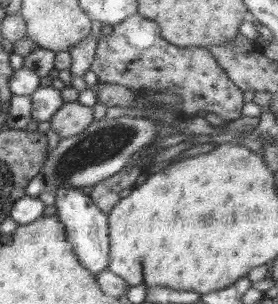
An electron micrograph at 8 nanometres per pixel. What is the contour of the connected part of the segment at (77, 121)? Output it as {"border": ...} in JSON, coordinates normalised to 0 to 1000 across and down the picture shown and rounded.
{"border":[[[281,332],[230,339],[183,385],[183,428],[212,454],[248,454],[306,431],[338,401],[335,359]]]}

